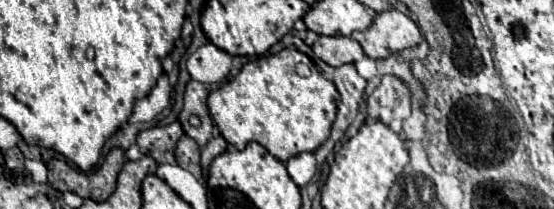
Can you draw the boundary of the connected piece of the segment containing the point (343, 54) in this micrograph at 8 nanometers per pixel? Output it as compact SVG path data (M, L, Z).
M319 36L311 48L313 54L329 66L343 66L365 56L363 48L347 36Z

